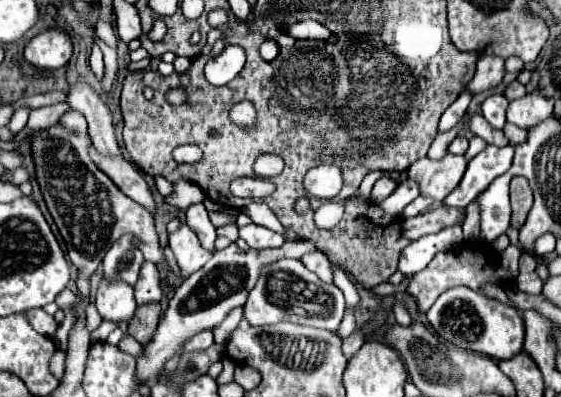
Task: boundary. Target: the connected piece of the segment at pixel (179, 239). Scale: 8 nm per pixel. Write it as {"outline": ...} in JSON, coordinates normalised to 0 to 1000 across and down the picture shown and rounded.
{"outline":[[[324,567],[314,587],[303,587],[299,607],[303,607],[303,627],[317,657],[317,673],[324,683],[324,698],[342,693],[357,673],[364,673],[364,662],[378,647],[374,632],[360,627],[349,587],[335,567]]]}

